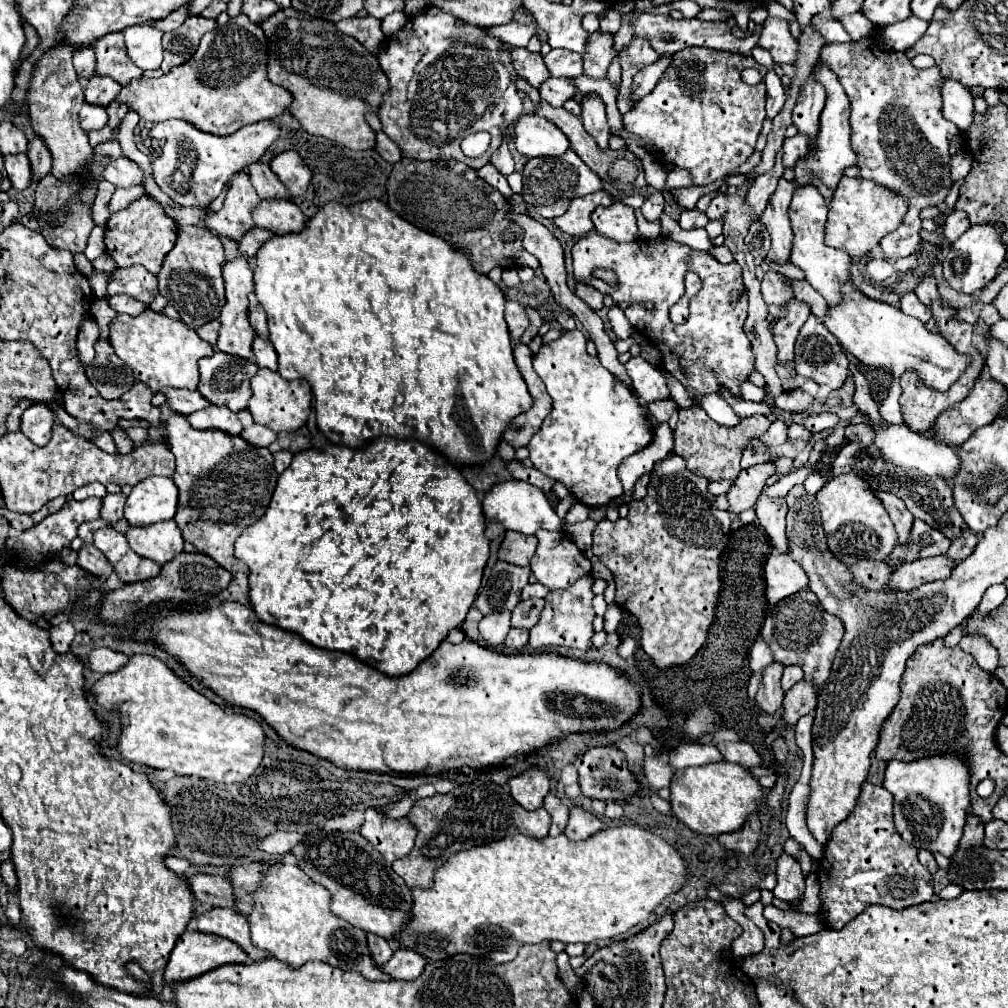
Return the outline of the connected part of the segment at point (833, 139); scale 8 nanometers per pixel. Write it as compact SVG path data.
M817 62L813 66L813 76L819 84L823 84L825 92L827 92L827 102L825 102L825 108L823 108L823 114L821 114L821 130L819 130L819 136L817 136L817 148L819 152L809 152L803 160L797 162L797 166L793 168L795 170L795 176L797 176L797 182L803 186L803 184L811 184L809 180L809 174L815 174L821 178L821 182L829 188L835 188L837 182L841 180L843 176L843 170L849 168L849 166L855 166L855 152L851 150L851 142L849 142L849 136L851 136L851 124L849 124L849 98L845 96L845 90L841 88L837 76L829 70L827 64L823 62Z

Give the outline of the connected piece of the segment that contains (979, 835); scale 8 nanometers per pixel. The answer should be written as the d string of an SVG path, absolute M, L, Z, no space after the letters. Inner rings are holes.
M969 814L959 846L961 848L971 848L971 846L983 844L983 828L985 828L985 824L981 824L981 820L977 820L977 816Z

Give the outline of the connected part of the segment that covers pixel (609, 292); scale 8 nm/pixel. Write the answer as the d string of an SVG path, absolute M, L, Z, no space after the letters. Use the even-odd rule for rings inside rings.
M591 232L591 236L583 236L577 240L573 246L573 276L575 282L579 284L589 284L595 290L599 290L605 296L611 296L615 304L629 302L629 306L623 310L631 326L641 332L651 344L661 352L661 368L669 372L673 378L677 378L685 388L691 388L695 398L699 400L705 394L711 392L721 392L727 390L731 396L741 398L741 384L749 380L749 374L755 372L755 356L751 350L751 342L745 336L743 322L747 318L747 292L743 288L743 278L741 278L741 266L737 262L731 264L719 264L715 258L711 258L707 252L697 252L685 244L679 244L671 238L659 236L655 240L633 240L629 244L619 244L613 242L605 236L599 236L597 232ZM595 268L609 268L617 274L619 286L611 288L603 280L593 278ZM691 270L701 278L701 290L689 300L689 318L687 324L677 326L669 320L669 308L685 294L685 272ZM649 300L655 304L655 310L645 310L639 306L639 302Z

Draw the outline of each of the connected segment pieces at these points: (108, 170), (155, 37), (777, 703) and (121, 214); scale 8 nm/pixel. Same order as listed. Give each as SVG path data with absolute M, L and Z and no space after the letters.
M119 156L115 160L109 160L103 168L101 178L105 178L107 182L111 182L115 186L125 186L125 188L135 186L135 184L143 184L143 172L127 156Z
M151 24L131 26L123 30L127 54L143 70L155 70L161 66L163 60L163 48L161 48L161 36L163 32Z
M773 662L769 664L769 668L765 668L765 674L761 678L761 684L759 684L759 690L757 690L757 696L755 696L755 702L757 702L757 708L761 712L767 712L767 714L773 714L781 708L783 704L783 690L781 690L781 674L783 674L783 666Z
M141 196L125 210L115 212L105 226L106 252L119 268L141 264L151 274L159 274L161 264L177 240L177 224L163 212L159 202L151 196Z

